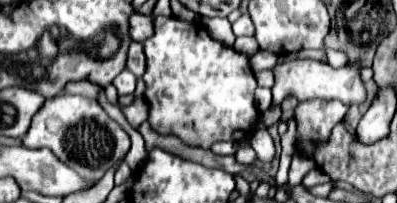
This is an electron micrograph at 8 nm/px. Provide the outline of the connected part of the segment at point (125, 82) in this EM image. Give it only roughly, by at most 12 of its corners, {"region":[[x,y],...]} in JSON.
{"region":[[124,70],[112,84],[118,94],[132,94],[136,76]]}

